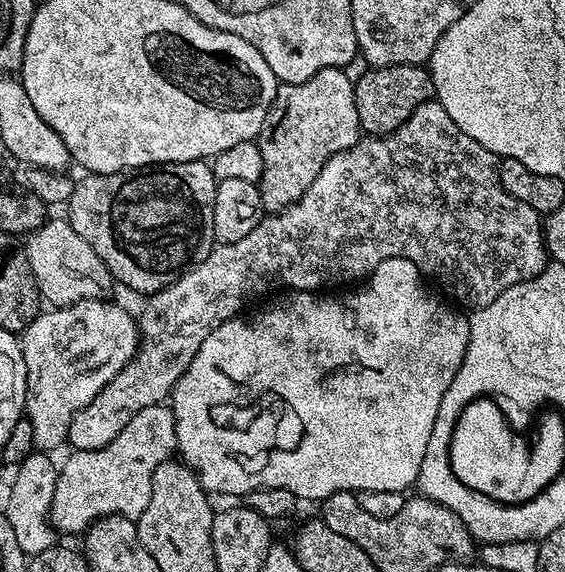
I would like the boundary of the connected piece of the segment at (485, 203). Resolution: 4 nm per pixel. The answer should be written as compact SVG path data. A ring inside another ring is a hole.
M437 99L420 103L420 107L416 107L416 111L412 111L412 115L396 132L363 136L348 151L340 151L336 155L332 155L332 159L328 159L328 163L324 163L320 175L316 175L312 187L308 187L308 191L304 191L304 195L299 201L292 203L280 213L263 216L262 222L256 227L252 227L252 232L244 235L244 239L236 239L236 243L228 243L227 245L215 244L212 252L183 277L176 279L171 285L161 289L159 293L149 294L145 298L146 306L142 309L142 317L140 313L137 318L138 331L141 337L138 349L134 352L134 358L127 363L124 371L120 371L120 375L116 375L116 379L112 379L112 383L108 383L99 391L96 399L92 399L92 403L88 403L74 416L72 427L68 427L69 444L74 449L83 449L84 451L104 447L108 443L112 443L112 439L116 439L116 435L120 435L120 431L124 431L124 427L128 427L128 423L132 423L132 415L144 411L144 407L163 404L173 393L174 384L181 379L184 371L188 371L192 359L196 359L196 351L200 351L200 343L204 343L204 339L208 339L208 335L212 335L212 331L216 331L216 327L220 327L225 321L230 321L239 316L245 310L242 308L249 301L264 296L269 289L276 288L281 281L287 285L285 288L290 291L318 291L323 287L330 287L326 285L342 285L345 281L356 280L357 277L369 278L374 268L380 263L384 263L384 259L403 257L404 259L412 259L412 263L416 263L416 267L421 271L423 278L429 279L431 282L434 280L443 289L441 292L451 302L459 301L459 303L454 303L459 306L467 305L467 310L473 311L492 303L492 299L496 299L504 291L508 291L508 287L512 287L516 283L524 283L528 279L540 275L546 270L548 264L543 218L532 207L528 207L527 204L514 199L512 195L508 195L504 187L501 186L501 179L498 177L499 164L499 158L495 157L492 151L480 147L480 143L476 143L476 139L464 135L464 131L460 131L460 127L456 127L456 123L452 123L452 119L448 119L448 111L444 111L444 107Z

